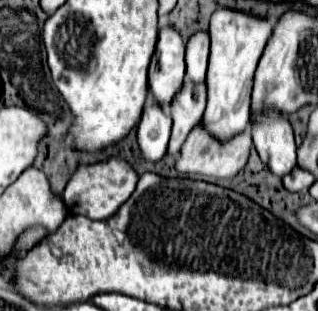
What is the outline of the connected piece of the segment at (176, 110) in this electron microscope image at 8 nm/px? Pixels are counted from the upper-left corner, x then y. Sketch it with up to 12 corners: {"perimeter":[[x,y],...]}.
{"perimeter":[[186,83],[170,107],[168,155],[178,155],[206,107],[206,85]]}

